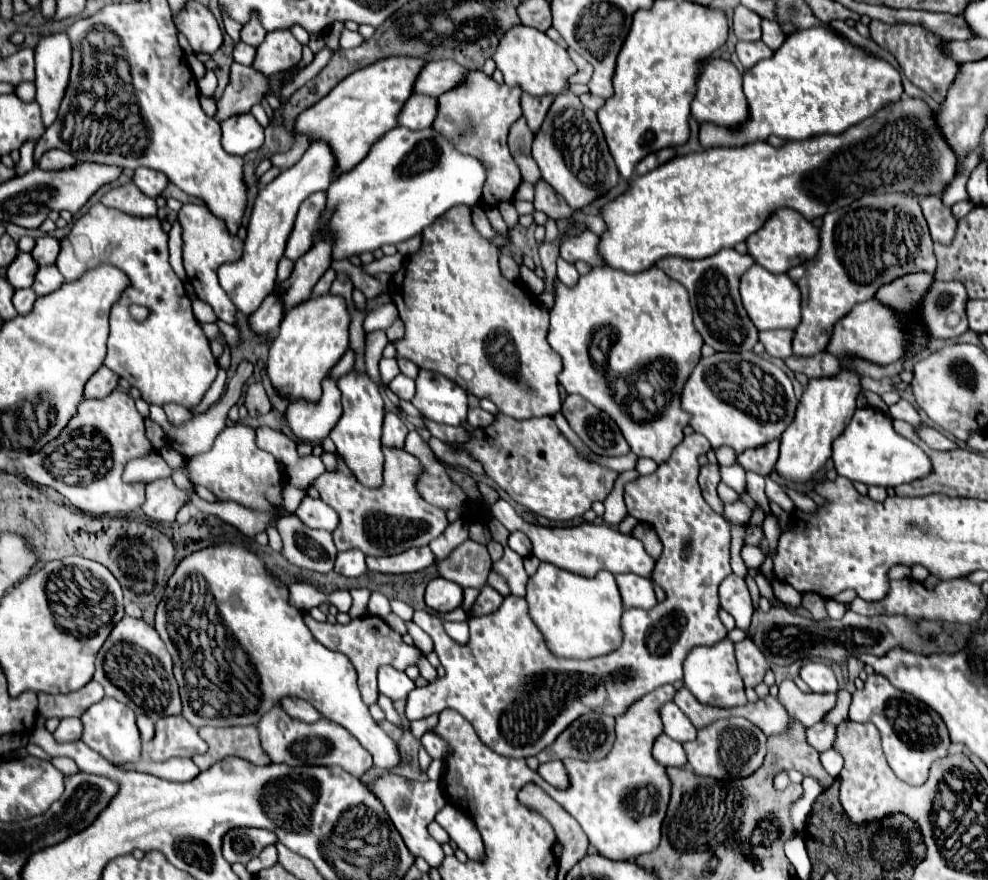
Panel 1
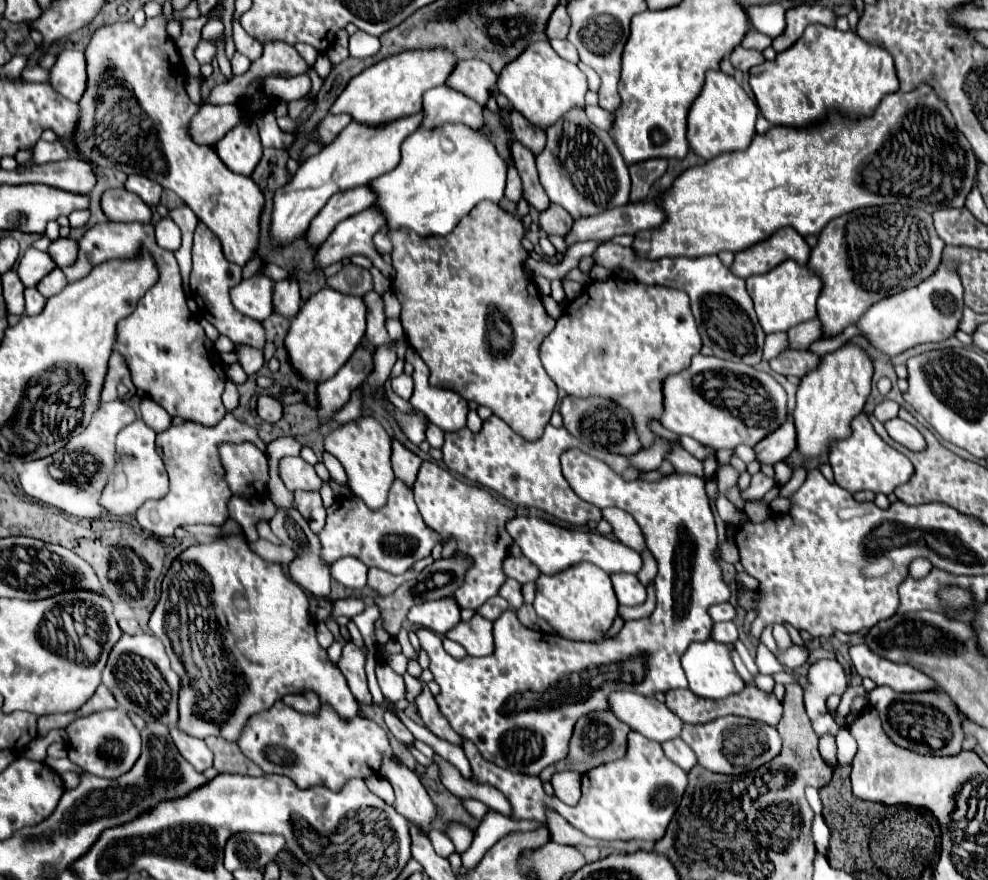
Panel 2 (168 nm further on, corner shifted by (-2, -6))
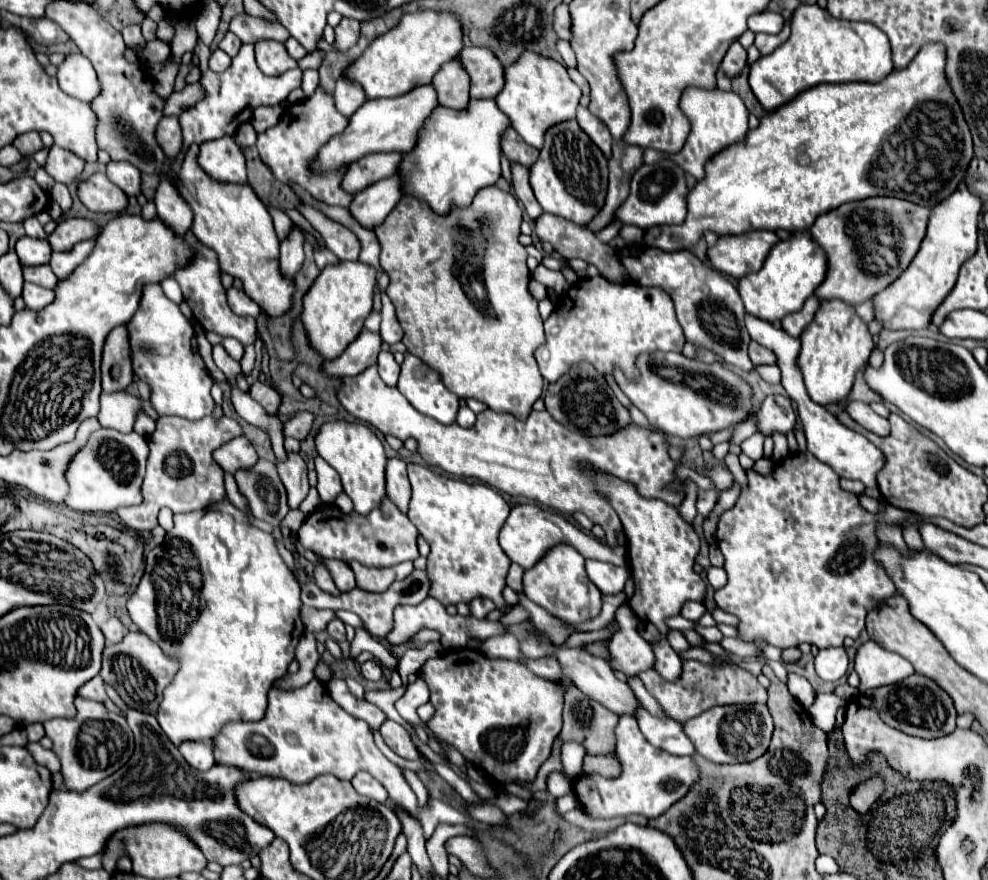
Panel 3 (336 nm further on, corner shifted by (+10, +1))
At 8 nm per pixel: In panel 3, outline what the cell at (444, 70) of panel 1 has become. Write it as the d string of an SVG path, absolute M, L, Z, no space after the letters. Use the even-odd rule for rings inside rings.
M464 48L460 62L470 74L470 96L494 98L504 88L504 66L488 48Z

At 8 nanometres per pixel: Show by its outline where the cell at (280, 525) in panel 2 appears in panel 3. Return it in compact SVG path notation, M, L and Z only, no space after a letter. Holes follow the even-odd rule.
M258 458L254 466L240 468L234 476L240 494L248 500L252 516L278 526L290 508L286 502L284 484L276 472L276 464Z

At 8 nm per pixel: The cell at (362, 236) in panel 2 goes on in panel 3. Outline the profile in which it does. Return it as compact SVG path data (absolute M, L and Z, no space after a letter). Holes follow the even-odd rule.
M394 174L386 180L380 180L378 184L370 184L360 194L356 194L354 202L350 204L350 212L364 228L374 228L384 222L402 196L402 178Z

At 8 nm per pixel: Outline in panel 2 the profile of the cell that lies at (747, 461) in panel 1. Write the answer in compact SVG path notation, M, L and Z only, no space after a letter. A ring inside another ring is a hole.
M790 417L788 423L784 423L784 427L780 427L780 431L774 431L772 435L768 435L768 439L762 439L754 447L756 461L760 465L776 465L776 463L784 461L796 447L794 433L796 433L796 429L792 427L792 417Z

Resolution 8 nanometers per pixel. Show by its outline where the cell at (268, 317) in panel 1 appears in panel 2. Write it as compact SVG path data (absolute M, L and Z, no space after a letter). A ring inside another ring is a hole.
M294 277L286 279L286 281L278 281L274 285L274 291L272 291L272 303L274 303L274 313L282 315L282 317L294 317L300 309L300 289L298 289L298 283Z

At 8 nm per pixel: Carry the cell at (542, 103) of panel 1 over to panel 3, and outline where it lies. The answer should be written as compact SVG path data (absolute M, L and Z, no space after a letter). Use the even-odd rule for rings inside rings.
M508 128L508 132L504 134L504 156L508 158L510 164L522 164L526 168L530 168L536 160L538 160L538 150L528 146L516 132L514 128Z

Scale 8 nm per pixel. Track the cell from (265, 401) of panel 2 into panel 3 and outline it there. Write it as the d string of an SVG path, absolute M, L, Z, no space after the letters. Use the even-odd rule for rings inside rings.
M254 382L254 384L250 386L250 396L252 396L258 404L262 404L264 410L268 410L270 414L276 414L278 408L280 408L280 402L282 402L280 394L278 394L272 386L268 386L268 384L264 384L264 382Z

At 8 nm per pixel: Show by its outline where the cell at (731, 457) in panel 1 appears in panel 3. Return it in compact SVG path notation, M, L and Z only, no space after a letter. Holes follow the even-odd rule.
M756 432L756 434L750 436L748 440L744 440L744 442L740 444L740 448L742 448L742 452L744 452L746 456L750 456L752 460L760 460L760 458L762 458L762 444L764 444L764 440L764 434Z

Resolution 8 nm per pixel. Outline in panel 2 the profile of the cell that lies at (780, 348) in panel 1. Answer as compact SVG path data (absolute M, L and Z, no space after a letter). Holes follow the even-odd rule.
M812 319L812 321L806 321L806 323L800 323L796 327L792 327L788 331L788 347L786 351L806 351L814 341L820 339L820 321L818 319Z

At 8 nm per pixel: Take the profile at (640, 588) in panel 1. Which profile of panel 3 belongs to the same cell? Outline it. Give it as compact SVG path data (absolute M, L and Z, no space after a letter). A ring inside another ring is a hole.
M586 560L586 572L588 572L588 578L596 584L596 588L602 594L622 592L630 574L628 568L600 562L600 560Z

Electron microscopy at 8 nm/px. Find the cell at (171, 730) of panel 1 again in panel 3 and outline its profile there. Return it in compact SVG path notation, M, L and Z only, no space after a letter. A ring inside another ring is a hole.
M196 742L180 744L180 754L184 756L184 760L186 760L192 768L196 768L196 770L200 770L200 772L210 770L210 768L216 764L216 762L214 762L214 756L212 756L212 748L210 748L208 742L200 742L200 744L196 744Z

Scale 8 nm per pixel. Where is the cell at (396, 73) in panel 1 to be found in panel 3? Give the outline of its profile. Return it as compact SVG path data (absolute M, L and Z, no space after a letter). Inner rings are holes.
M410 12L400 18L398 26L378 36L366 48L366 52L348 68L348 76L360 82L368 98L396 98L420 84L430 84L442 64L456 58L462 48L462 22L454 12Z

